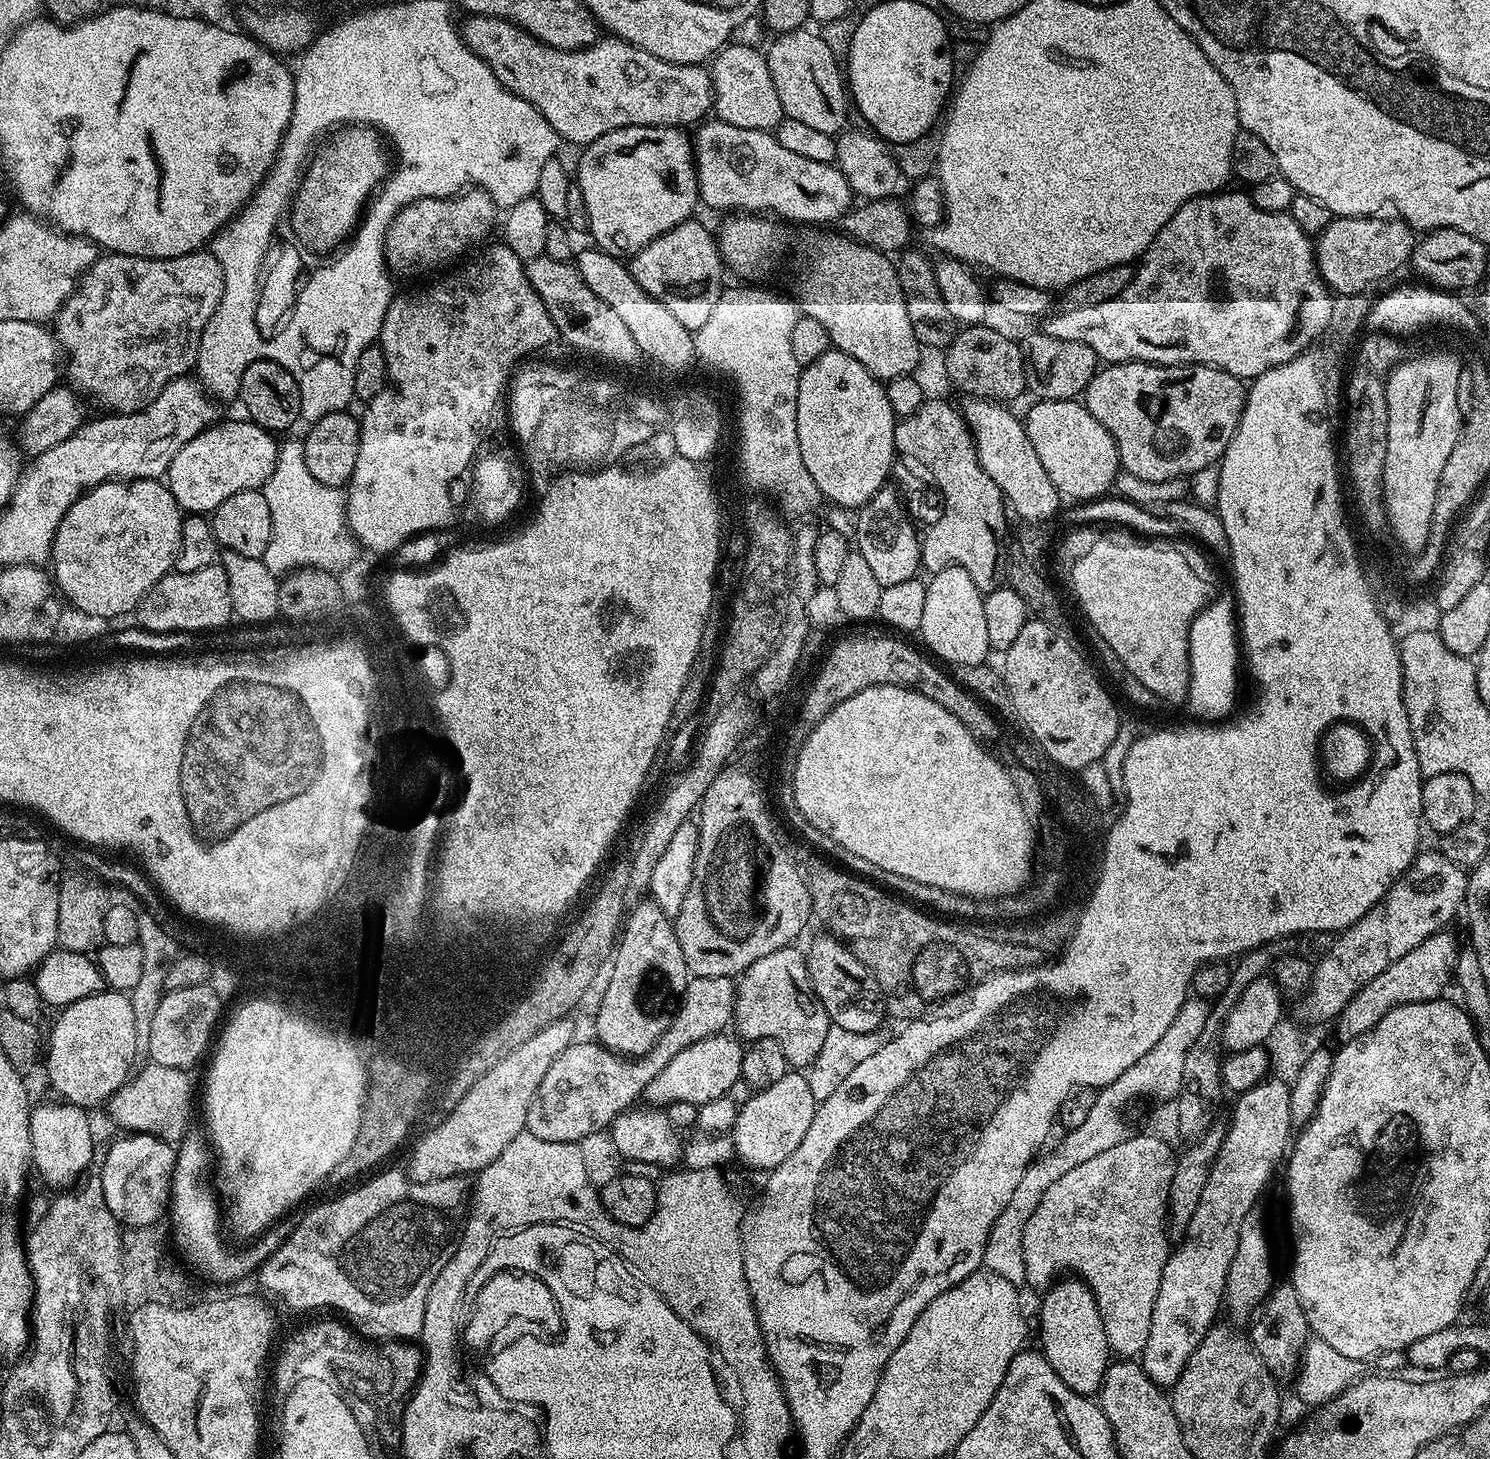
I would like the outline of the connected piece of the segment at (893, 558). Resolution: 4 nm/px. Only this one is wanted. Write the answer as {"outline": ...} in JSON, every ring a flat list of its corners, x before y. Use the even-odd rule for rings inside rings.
{"outline":[[885,486,879,488,875,494,866,501,855,513,856,540,854,536,855,551,866,558,874,578,878,578,880,585,895,586,898,582,910,582,917,579,921,571,920,559,921,537,916,536,916,528,912,525,909,509,906,507,899,491,895,487]]}

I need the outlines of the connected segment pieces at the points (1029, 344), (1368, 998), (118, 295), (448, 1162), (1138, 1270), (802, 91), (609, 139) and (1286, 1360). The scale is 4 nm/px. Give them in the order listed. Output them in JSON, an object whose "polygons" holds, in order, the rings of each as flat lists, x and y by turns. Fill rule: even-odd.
{"polygons":[[[1047,330,1030,333,1022,340,1022,351,1028,379,1027,391,1041,400,1077,399,1098,371,1098,361,1090,346,1070,342,1066,338,1054,338]],[[1441,930,1426,938,1420,946,1414,947,1396,962,1378,974,1346,1003,1345,1008,1334,1020,1334,1040,1337,1045,1348,1044,1354,1038,1366,1034,1390,1010,1403,1004,1417,1004,1427,1000,1439,1000,1445,995,1444,987,1449,987,1456,970,1456,959,1461,945,1448,930],[1336,1026,1336,1030,1335,1030]],[[211,250,174,258,127,256,121,252,97,255,54,318,55,335,68,339,66,376,72,379,71,387,85,397,93,396,104,407,101,409,116,414,145,408,170,382,187,377,195,369,206,322,210,322,223,289,222,266]],[[568,1018,554,1021,514,1050,510,1058,500,1063,494,1070,488,1071,478,1085,466,1092,468,1098,462,1098,444,1116,445,1120,437,1128,430,1129,417,1142,416,1149,408,1160,407,1175,417,1184,425,1184,431,1180,441,1180,451,1176,471,1177,481,1172,486,1166,490,1166,490,1162,494,1162,494,1158,498,1158,498,1154,502,1154,502,1150,506,1150,506,1146,510,1146,510,1142,514,1142,514,1138,518,1138,518,1134,525,1131,526,1114,530,1110,530,1102,542,1083,542,1078,546,1078,546,1070,550,1070,550,1062,554,1062,554,1058,558,1058,558,1054,562,1054,562,1050,566,1050,574,1042,575,1036,572,1035,575,1034,576,1028,571,1022,573,1023]],[[1134,1134,1130,1138,1118,1142,1118,1146,1110,1146,1110,1150,1106,1150,1102,1154,1094,1154,1094,1158,1089,1158,1088,1161,1080,1163,1075,1170,1062,1174,1062,1178,1058,1178,1058,1182,1054,1182,1054,1186,1050,1186,1050,1190,1046,1190,1046,1194,1042,1194,1042,1202,1038,1202,1038,1210,1034,1210,1034,1214,1030,1214,1030,1222,1026,1224,1026,1230,1022,1236,1027,1283,1040,1288,1039,1290,1044,1290,1057,1278,1063,1277,1065,1273,1083,1280,1090,1291,1096,1295,1096,1305,1102,1314,1108,1347,1120,1358,1139,1357,1146,1346,1146,1338,1150,1338,1150,1318,1154,1314,1154,1302,1158,1298,1158,1286,1162,1282,1164,1263,1167,1262,1170,1255,1170,1247,1168,1248,1168,1240,1170,1241,1168,1214,1160,1207,1160,1191,1170,1184,1170,1178,1175,1177,1174,1170,1178,1167,1178,1160,1172,1153,1172,1148,1173,1145,1165,1139,1161,1139,1159,1135,1140,1136,1140,1134]],[[797,30,782,32,766,48,770,74,774,78,774,90,778,90,778,102,782,102,787,119,803,122,822,134,836,136,845,131,850,112,850,96,846,91,846,76,841,61,830,54,830,46,815,31]],[[626,126,610,134,602,134,587,145,580,156,580,165,574,168,574,180,585,202,587,231,592,231,591,243,602,252,617,258,631,258,654,238,666,234,683,220,689,219,698,208,700,187,696,181,694,144,683,127]],[[1290,1282,1277,1283,1269,1292,1264,1303,1256,1309,1251,1317,1252,1336,1250,1343,1254,1351,1262,1358,1262,1362,1277,1378,1295,1377,1300,1358,1304,1355,1304,1347,1310,1339,1310,1329,1306,1322,1306,1314,1302,1310,1302,1302,1298,1302,1298,1294]]]}

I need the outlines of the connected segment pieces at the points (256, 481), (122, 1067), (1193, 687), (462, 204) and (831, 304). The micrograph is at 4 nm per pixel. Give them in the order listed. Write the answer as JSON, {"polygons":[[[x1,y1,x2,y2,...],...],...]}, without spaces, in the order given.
{"polygons":[[[241,418,228,420,225,424,217,422,174,454,174,462,170,462,166,473,166,483,185,513,210,514,222,506,230,494,251,488,263,489,275,468,278,454,277,437,251,420]],[[105,990,95,992,93,996,82,998,69,1004,59,1013,56,1025,52,1028,52,1037,47,1037,46,1064,48,1060,48,1080,61,1101,76,1104,85,1110,103,1105,124,1084,127,1084,134,1072,135,1030,134,1012,129,997,122,992]],[[1231,591,1224,592,1220,598,1210,600,1191,623,1188,639,1191,682,1188,687,1188,704,1195,719,1218,722,1227,719,1232,713,1236,698,1236,674,1240,663,1240,642,1238,639,1236,603]],[[479,186,469,187,454,196,439,196,438,198,422,198,413,204,407,204,390,222,390,230,384,239,384,261,388,264,389,273,393,277,420,276,431,268,440,268,451,262,455,256,463,254,467,248,475,249,480,239,492,228,492,223,498,220,496,203,490,194]],[[839,235,824,236,812,248,812,265,796,284,801,313,822,322,831,347,862,362,877,380,889,382,915,373,922,345,910,326,910,314,906,314,895,263,878,249]]]}

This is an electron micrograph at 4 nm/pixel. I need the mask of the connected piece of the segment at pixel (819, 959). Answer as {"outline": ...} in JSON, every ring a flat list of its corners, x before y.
{"outline":[[823,935,806,948,806,959,814,994,818,994,822,1006,826,1006,829,1021,857,1034,876,1030,881,1027,883,1020,880,1019,886,1016,876,980,868,967,852,953,847,943,841,942,835,935]]}

